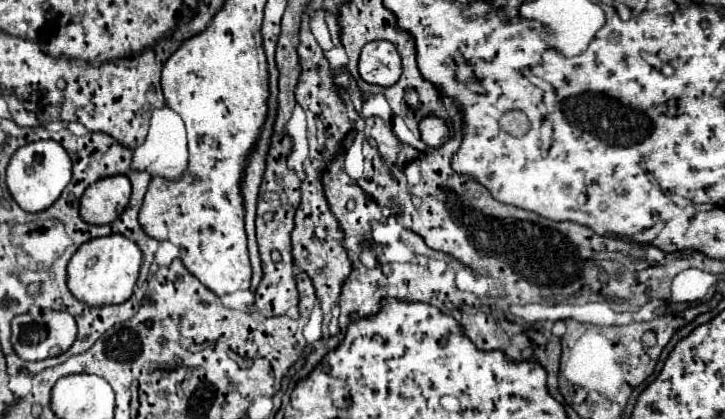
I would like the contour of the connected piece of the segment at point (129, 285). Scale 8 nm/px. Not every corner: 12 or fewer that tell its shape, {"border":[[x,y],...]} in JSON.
{"border":[[121,234],[85,242],[67,286],[93,308],[133,294],[141,250]]}

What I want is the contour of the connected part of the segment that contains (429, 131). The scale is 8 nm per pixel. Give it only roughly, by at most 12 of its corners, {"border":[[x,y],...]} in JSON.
{"border":[[437,116],[419,122],[421,140],[429,148],[451,136],[449,124]]}

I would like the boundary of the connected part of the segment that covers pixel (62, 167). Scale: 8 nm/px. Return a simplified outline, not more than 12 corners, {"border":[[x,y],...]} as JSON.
{"border":[[55,140],[21,146],[7,188],[27,212],[47,210],[71,180]]}

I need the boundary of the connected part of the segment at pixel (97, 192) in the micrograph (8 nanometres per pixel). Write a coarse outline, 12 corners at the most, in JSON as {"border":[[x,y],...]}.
{"border":[[109,176],[81,196],[87,224],[109,224],[131,196],[127,176]]}

